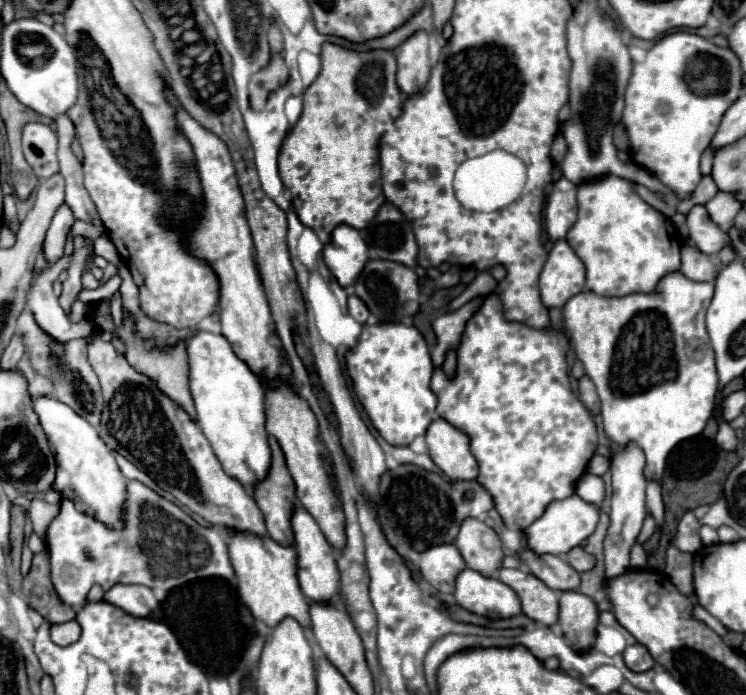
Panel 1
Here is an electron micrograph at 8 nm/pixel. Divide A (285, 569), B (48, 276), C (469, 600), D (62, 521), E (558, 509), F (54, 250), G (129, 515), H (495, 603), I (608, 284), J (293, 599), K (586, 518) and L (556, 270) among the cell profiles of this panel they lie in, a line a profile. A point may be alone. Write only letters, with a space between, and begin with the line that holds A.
A J
B
C H
D G
E K
F
I
L

